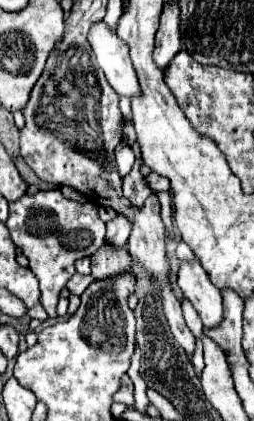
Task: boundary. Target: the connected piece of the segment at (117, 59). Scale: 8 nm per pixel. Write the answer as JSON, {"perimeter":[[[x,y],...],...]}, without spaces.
{"perimeter":[[[94,24],[88,34],[88,42],[96,54],[98,66],[104,70],[108,84],[118,96],[136,98],[140,96],[138,76],[128,56],[126,44],[104,24]]]}

